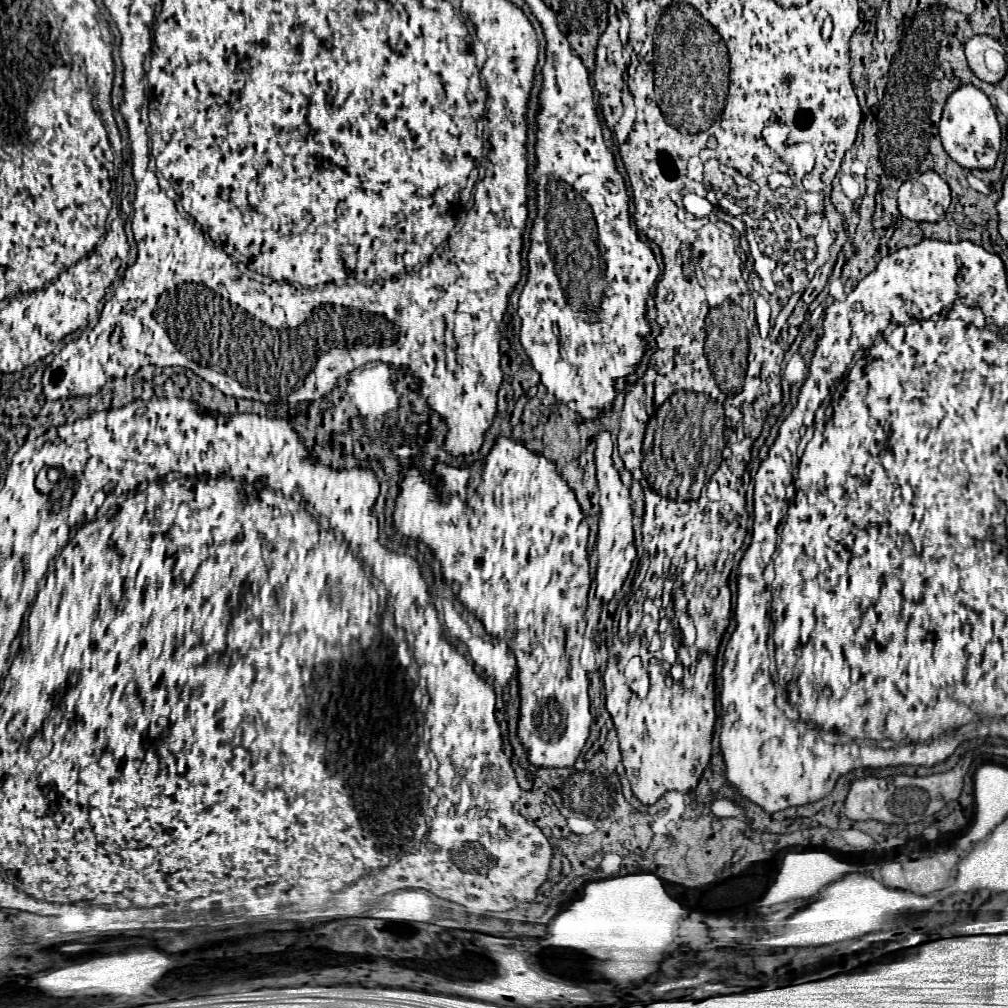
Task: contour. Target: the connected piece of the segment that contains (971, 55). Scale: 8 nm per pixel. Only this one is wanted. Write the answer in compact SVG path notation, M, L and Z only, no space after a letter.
M975 35L973 39L967 41L965 45L965 57L967 57L967 63L969 63L969 69L983 81L987 83L999 83L1003 79L1001 73L993 73L987 69L985 61L983 61L983 53L985 49L1003 49L1003 45L989 37L989 35Z

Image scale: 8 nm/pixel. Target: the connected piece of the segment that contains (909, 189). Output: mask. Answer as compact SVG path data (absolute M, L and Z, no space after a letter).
M925 171L899 189L899 211L911 221L939 221L945 217L949 203L949 185L935 171Z

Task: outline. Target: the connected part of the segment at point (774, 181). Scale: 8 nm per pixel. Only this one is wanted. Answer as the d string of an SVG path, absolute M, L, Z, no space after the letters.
M773 173L768 179L768 185L771 189L777 189L780 186L790 187L793 185L787 173Z

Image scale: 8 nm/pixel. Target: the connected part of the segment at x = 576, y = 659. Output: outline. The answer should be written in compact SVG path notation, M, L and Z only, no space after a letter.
M499 437L495 441L495 447L491 449L491 453L483 459L483 461L475 461L471 467L465 469L453 469L447 465L435 465L435 473L443 475L443 491L437 493L435 487L429 487L425 483L425 479L419 475L417 469L409 467L415 449L411 447L399 447L395 451L395 455L403 461L405 465L405 479L401 481L401 493L397 497L395 503L395 513L393 513L393 523L397 527L397 531L405 537L417 539L431 547L433 555L437 561L441 561L443 567L443 577L447 581L459 581L461 591L459 591L459 601L473 611L481 623L485 625L485 631L489 635L495 635L499 639L503 639L509 649L513 651L515 659L517 659L517 681L519 681L519 693L521 693L521 717L519 717L519 737L521 743L527 747L529 753L529 761L535 767L571 767L577 757L581 755L585 741L589 737L589 725L593 721L590 713L590 698L588 695L589 677L580 664L581 643L583 643L583 631L585 631L585 609L587 609L587 593L589 593L589 585L591 585L591 577L589 577L589 559L587 559L587 535L589 535L589 525L579 509L579 503L573 495L573 491L567 487L567 483L561 479L561 475L557 475L555 465L551 461L547 461L545 457L539 457L535 453L531 453L529 449L525 449L519 441L507 439L507 437Z

